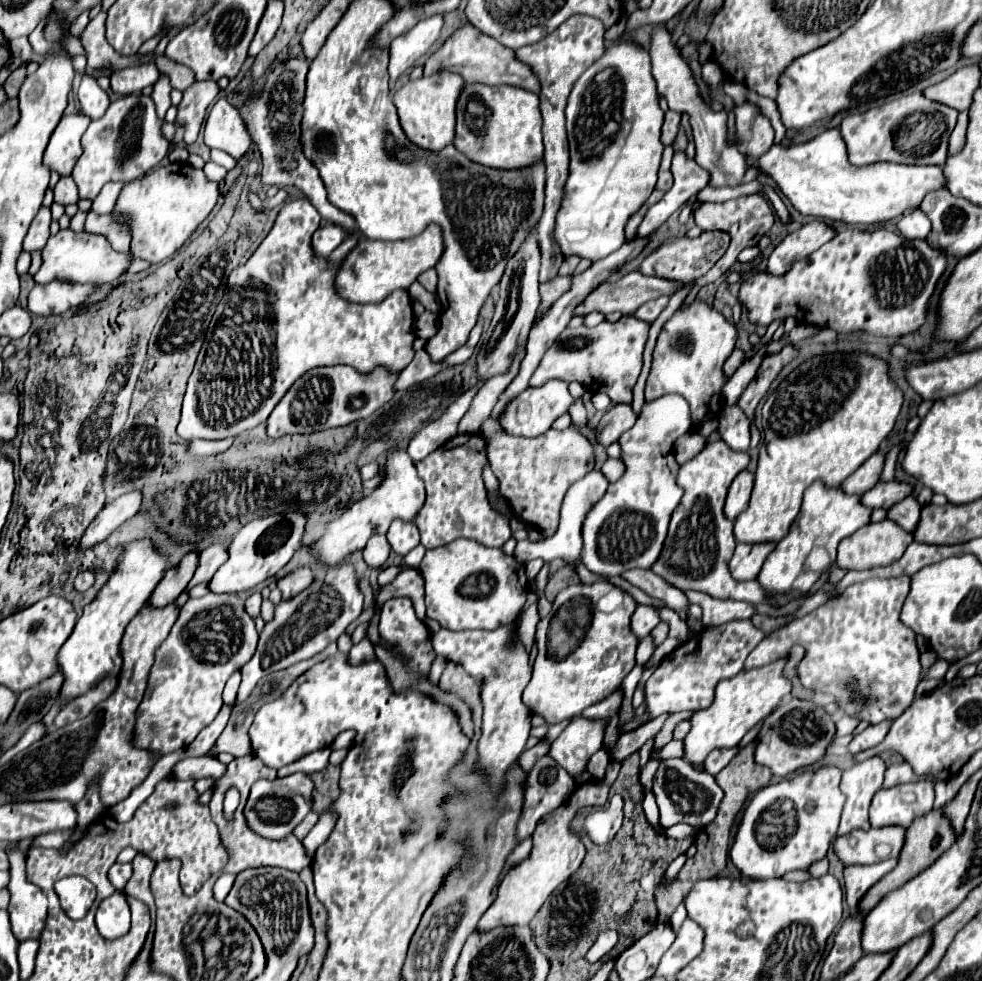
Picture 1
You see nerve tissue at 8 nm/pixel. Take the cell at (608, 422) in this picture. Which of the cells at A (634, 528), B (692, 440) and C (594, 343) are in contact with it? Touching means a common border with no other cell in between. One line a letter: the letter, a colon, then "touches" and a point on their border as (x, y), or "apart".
A: touches (627, 429)
B: apart
C: touches (622, 402)

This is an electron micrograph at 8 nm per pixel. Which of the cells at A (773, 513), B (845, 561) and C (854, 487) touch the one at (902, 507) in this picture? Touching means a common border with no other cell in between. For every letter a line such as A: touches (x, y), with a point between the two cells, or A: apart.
A: apart
B: touches (900, 525)
C: apart

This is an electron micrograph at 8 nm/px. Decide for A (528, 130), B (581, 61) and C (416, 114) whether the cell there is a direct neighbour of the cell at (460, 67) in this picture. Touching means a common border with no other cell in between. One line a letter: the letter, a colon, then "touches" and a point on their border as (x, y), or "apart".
A: touches (503, 84)
B: touches (530, 69)
C: touches (448, 71)

